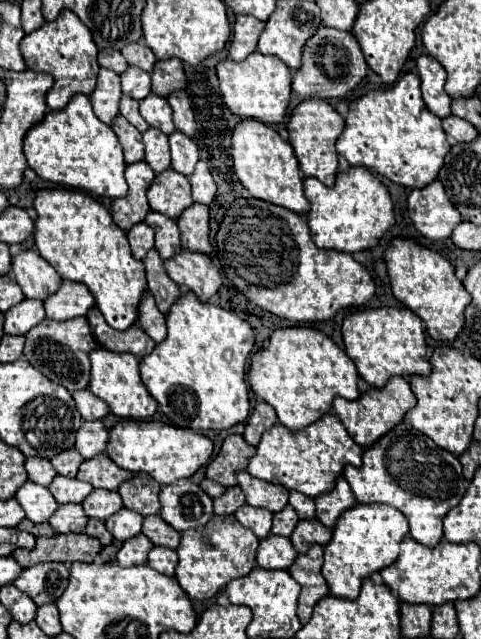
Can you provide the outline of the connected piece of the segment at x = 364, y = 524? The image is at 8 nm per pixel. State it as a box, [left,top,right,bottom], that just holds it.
[323,505,409,601]

